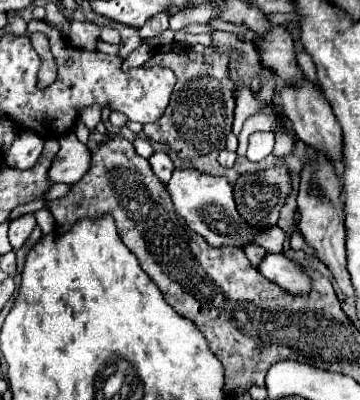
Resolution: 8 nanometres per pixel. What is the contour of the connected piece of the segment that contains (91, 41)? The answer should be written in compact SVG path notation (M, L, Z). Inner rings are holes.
M71 21L71 33L69 33L69 39L83 47L83 49L95 49L95 39L99 37L99 27L93 25L93 23L81 23L81 21Z

